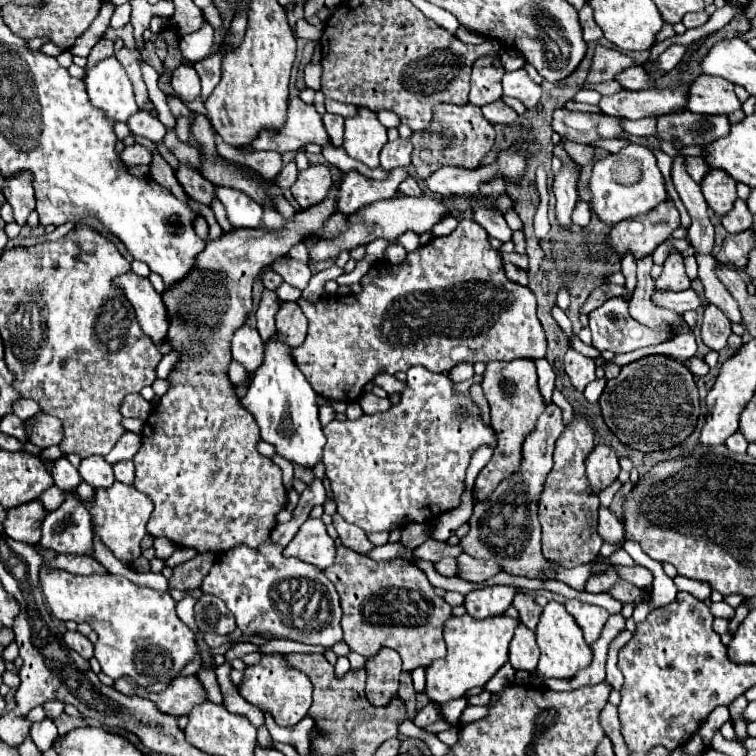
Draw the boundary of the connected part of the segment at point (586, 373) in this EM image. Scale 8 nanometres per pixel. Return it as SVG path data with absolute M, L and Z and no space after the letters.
M568 349L566 357L564 357L564 371L570 379L570 383L574 385L576 391L584 391L584 387L596 379L594 371L596 371L596 365L594 365L594 359L590 357L584 357L580 355L578 351L574 349Z

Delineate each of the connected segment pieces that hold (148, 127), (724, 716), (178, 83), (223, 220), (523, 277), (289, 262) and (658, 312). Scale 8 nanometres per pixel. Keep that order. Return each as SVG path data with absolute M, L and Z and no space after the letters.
M138 111L134 117L130 117L128 127L134 135L142 135L150 141L162 141L166 135L166 127L146 111Z
M718 707L714 713L710 713L710 717L702 723L702 729L698 731L702 743L704 743L704 749L710 747L712 743L712 737L716 731L720 731L720 727L730 719L730 713L728 713L728 707Z
M178 65L172 71L172 87L188 101L194 101L200 95L200 77L192 65Z
M214 199L214 203L212 203L212 211L214 211L216 221L220 223L220 227L222 227L224 231L234 231L234 227L230 225L230 221L228 221L228 217L226 217L226 209L222 209L222 205L220 205L218 199Z
M504 263L504 273L506 273L506 277L508 277L510 281L514 281L514 283L518 283L518 285L528 285L528 275L526 275L526 271L518 269L514 263Z
M280 257L276 259L272 265L272 271L276 271L286 283L298 287L298 289L304 289L312 277L310 269L306 263L298 261L298 259L292 259L292 257Z
M644 257L638 261L638 285L634 289L634 295L630 299L630 317L634 317L638 323L646 327L668 327L688 331L688 325L684 319L676 313L670 313L666 309L658 309L652 303L651 294L654 289L654 279L650 276L652 269L652 257Z

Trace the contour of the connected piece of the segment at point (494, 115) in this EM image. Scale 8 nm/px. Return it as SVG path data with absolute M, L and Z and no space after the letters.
M498 99L498 101L490 103L490 105L484 105L482 113L492 125L496 125L496 123L514 123L518 119L516 111L510 109L502 99Z

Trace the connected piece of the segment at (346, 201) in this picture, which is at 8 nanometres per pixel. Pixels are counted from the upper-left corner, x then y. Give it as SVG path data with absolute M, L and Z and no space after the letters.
M350 169L344 173L344 179L340 183L340 199L338 199L338 211L340 213L356 213L360 207L382 201L382 199L392 199L396 195L398 185L408 177L406 169L392 169L386 179L376 181L370 179L356 169Z

